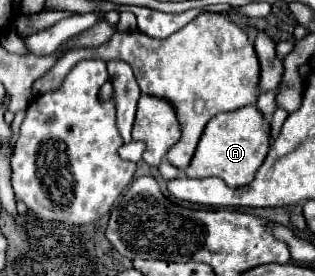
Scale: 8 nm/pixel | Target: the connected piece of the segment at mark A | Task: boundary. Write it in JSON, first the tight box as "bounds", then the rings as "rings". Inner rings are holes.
{"bounds":[185,105,269,187],"rings":[[[255,105],[241,107],[231,113],[219,113],[207,123],[191,165],[185,169],[187,177],[219,177],[229,187],[243,187],[253,181],[257,169],[269,151],[269,123]]]}

